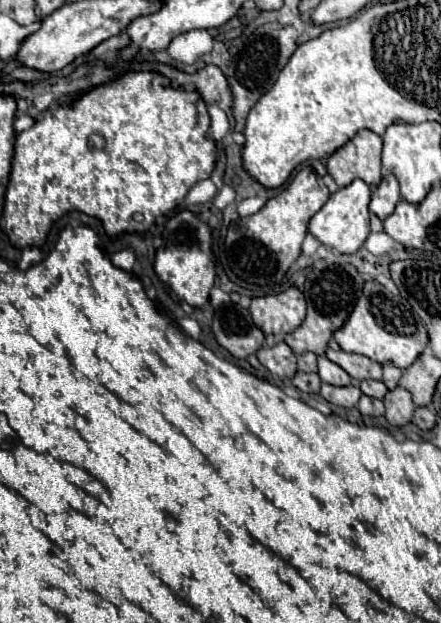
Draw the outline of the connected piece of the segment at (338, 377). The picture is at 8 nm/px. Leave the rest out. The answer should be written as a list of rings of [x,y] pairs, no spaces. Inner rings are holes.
[[[325,355],[317,357],[317,365],[319,365],[317,373],[319,373],[321,381],[331,383],[331,385],[349,385],[351,383],[351,377],[347,375],[347,371],[343,371],[337,363],[331,363]]]

